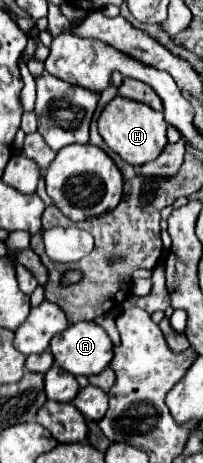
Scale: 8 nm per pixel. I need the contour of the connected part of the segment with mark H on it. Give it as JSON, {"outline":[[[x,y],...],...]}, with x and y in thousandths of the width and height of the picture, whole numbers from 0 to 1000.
{"outline":[[[576,205],[567,214],[547,214],[517,227],[517,235],[488,248],[478,270],[488,270],[488,292],[507,296],[527,317],[557,322],[606,348],[626,348],[626,352],[645,352],[665,361],[783,339],[783,330],[823,313],[823,296],[813,296],[823,266],[803,257],[803,244],[754,240],[714,222],[616,214],[596,205]]]}

